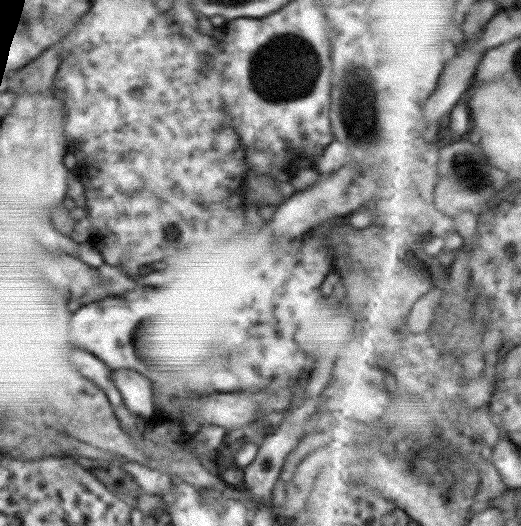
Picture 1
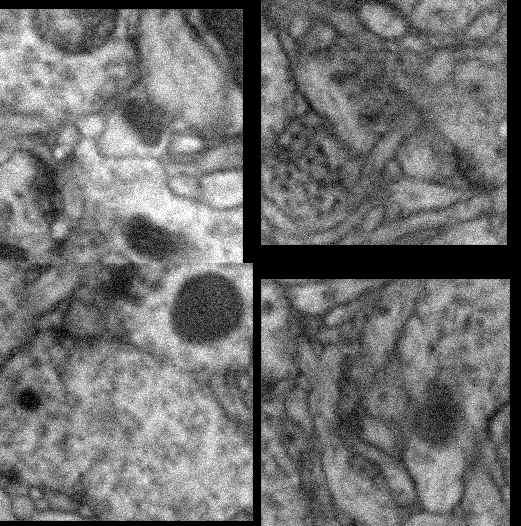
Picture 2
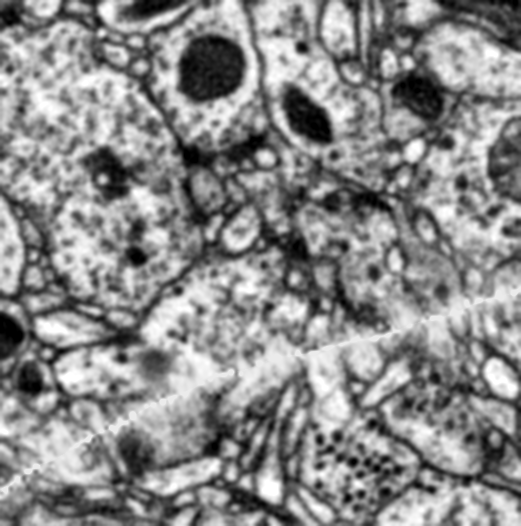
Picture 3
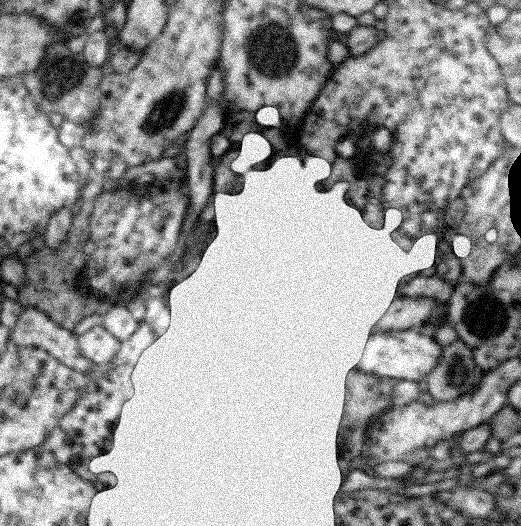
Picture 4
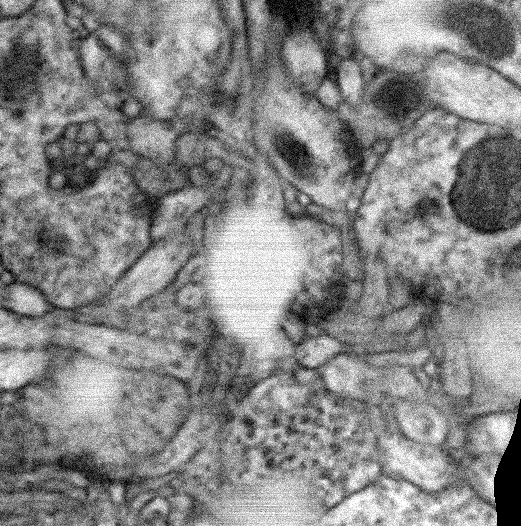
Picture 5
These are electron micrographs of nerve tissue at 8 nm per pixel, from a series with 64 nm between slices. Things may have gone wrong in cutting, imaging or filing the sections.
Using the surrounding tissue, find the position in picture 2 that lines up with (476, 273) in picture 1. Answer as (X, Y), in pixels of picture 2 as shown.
(41, 106)

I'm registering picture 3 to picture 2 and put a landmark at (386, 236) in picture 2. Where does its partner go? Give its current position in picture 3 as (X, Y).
(288, 402)

